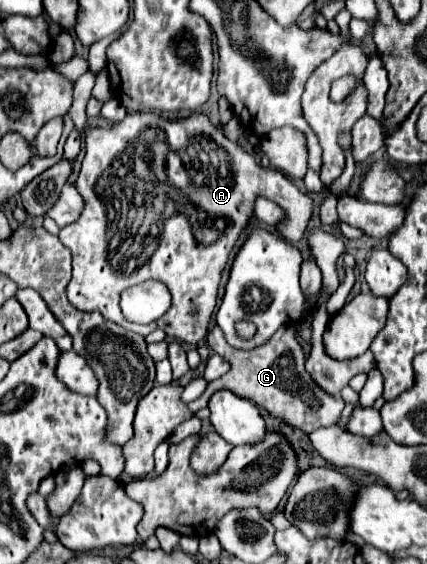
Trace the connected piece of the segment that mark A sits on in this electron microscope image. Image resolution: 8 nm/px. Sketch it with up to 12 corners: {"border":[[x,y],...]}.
{"border":[[201,113],[86,124],[67,299],[123,319],[157,279],[155,321],[197,345],[257,195],[305,237],[313,201]]}

